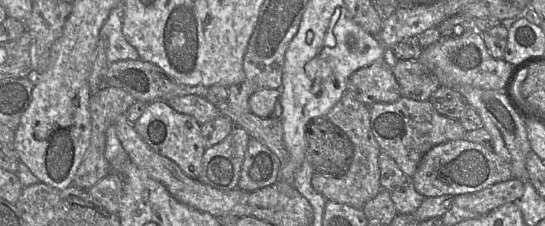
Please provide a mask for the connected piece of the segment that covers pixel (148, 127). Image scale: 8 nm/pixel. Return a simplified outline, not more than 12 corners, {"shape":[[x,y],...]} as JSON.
{"shape":[[165,101],[133,126],[155,152],[200,177],[201,125]]}

